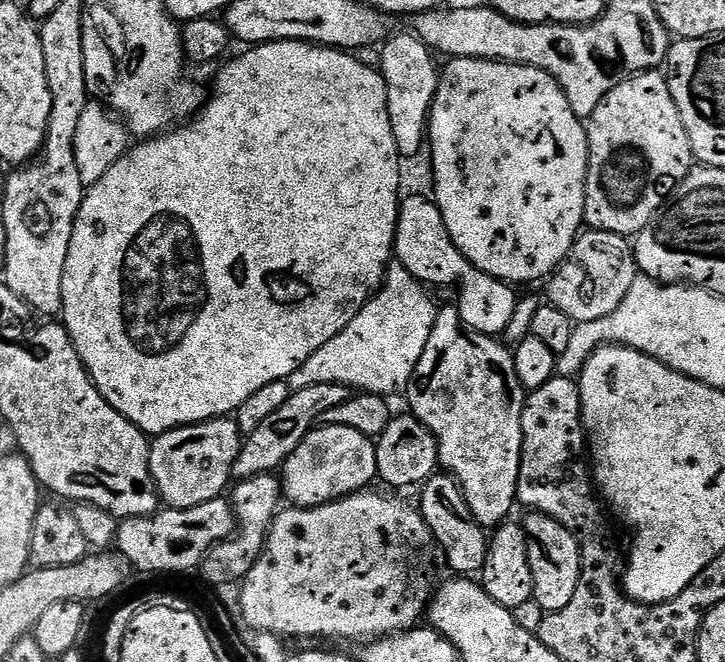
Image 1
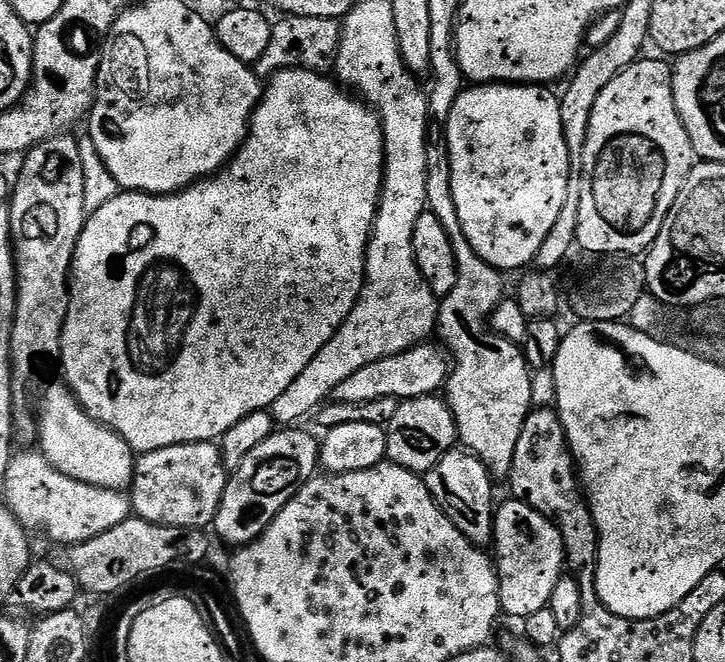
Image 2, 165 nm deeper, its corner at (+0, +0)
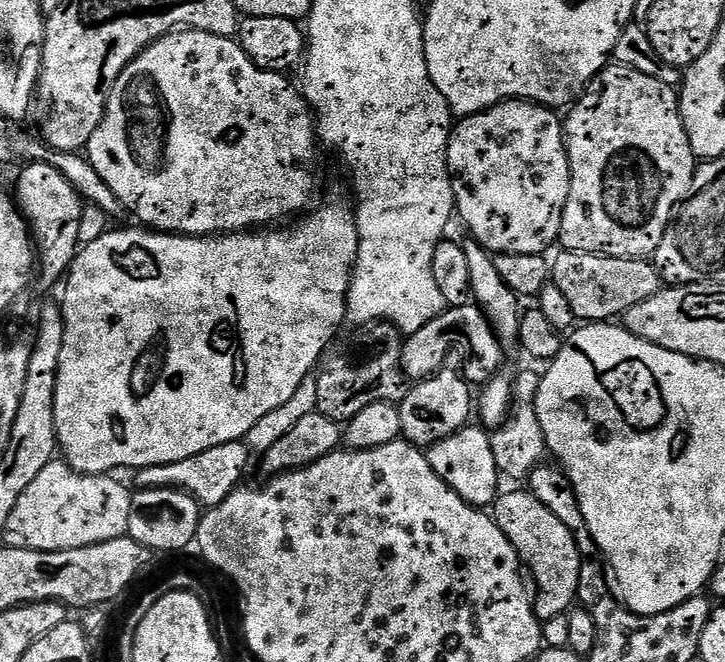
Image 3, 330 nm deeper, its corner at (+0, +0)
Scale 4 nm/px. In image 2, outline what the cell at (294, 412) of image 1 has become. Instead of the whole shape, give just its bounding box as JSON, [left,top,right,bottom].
[331,344,450,404]

